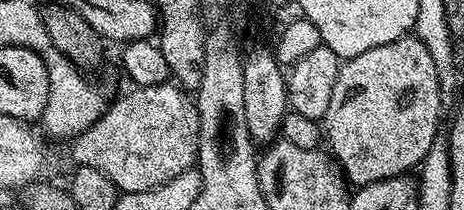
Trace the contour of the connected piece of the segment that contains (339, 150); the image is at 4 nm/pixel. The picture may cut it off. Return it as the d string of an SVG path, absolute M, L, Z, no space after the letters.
M409 35L394 39L394 43L362 51L362 55L349 57L339 66L330 105L322 120L322 133L347 184L359 187L407 174L407 169L415 170L424 160L426 151L430 151L436 134L441 132L440 112L440 80L434 59L430 59L430 51L426 51L415 35Z

